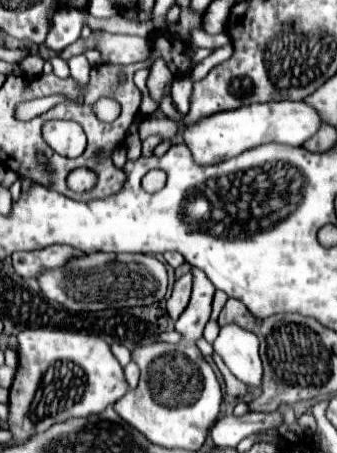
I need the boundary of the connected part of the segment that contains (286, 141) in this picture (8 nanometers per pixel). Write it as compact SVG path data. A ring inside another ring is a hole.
M303 101L253 103L231 111L219 111L199 121L193 121L191 125L185 125L183 141L197 165L215 165L265 143L283 143L283 145L301 147L303 141L315 135L319 125L321 125L321 119L317 111L305 105Z

